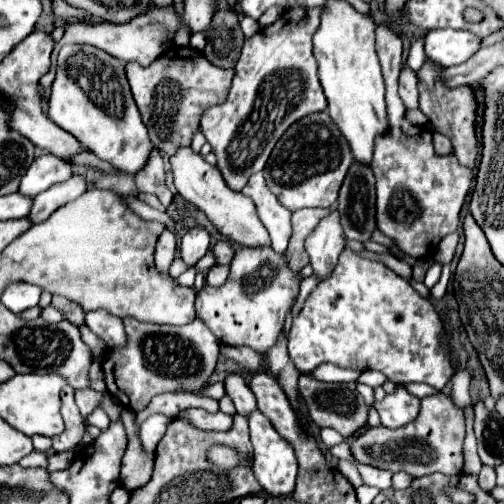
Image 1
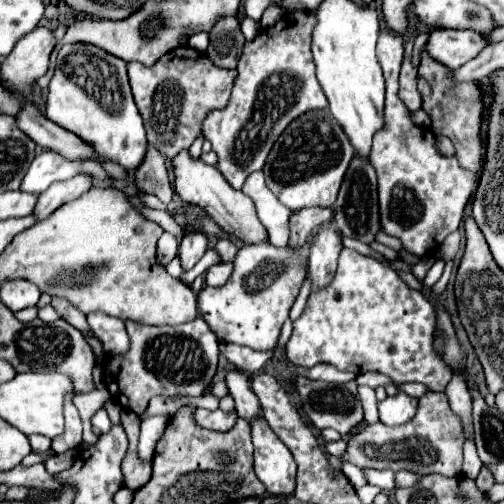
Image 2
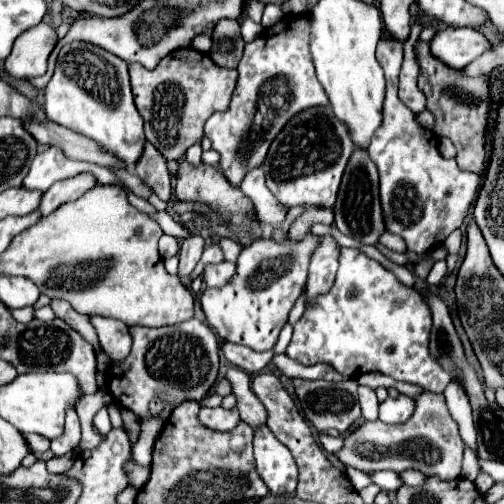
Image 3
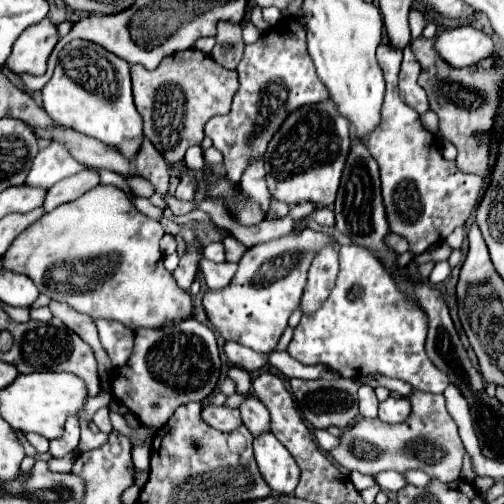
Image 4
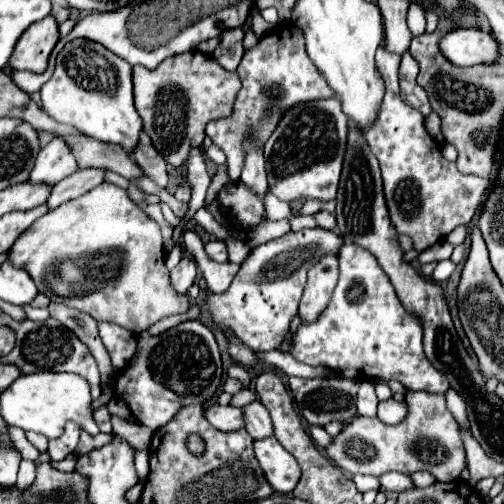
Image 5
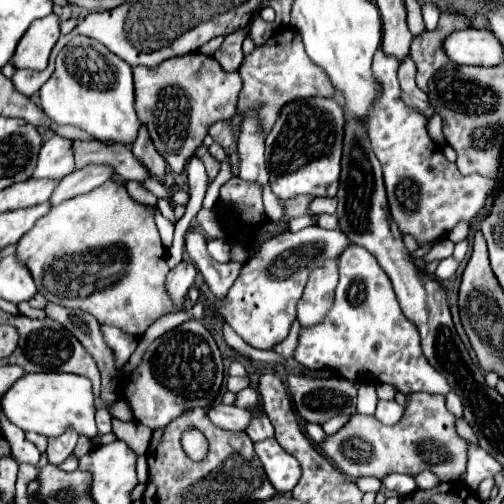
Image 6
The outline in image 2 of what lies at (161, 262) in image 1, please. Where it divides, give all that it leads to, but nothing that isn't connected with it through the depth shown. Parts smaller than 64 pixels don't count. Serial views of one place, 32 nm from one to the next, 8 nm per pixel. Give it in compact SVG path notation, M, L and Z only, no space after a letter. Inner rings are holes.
M162 234L158 240L158 260L160 264L168 264L178 254L178 240L172 234Z

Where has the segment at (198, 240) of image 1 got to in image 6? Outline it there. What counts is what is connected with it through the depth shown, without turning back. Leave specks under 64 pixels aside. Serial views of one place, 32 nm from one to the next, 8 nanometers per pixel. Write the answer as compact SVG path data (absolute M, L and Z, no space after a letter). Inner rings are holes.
M180 262L174 270L166 276L166 292L172 298L172 304L180 308L186 302L188 288L194 284L196 278L196 266L192 262Z

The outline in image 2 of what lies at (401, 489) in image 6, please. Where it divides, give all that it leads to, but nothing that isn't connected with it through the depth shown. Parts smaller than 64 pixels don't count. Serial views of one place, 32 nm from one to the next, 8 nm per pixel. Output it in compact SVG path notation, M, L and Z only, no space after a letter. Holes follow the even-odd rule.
M362 470L368 484L374 484L382 490L396 490L396 480L394 480L394 472L392 470Z

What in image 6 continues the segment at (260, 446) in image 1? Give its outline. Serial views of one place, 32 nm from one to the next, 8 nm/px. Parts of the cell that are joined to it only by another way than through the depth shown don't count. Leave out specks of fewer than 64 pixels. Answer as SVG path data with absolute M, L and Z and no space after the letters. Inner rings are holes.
M274 438L256 442L254 448L256 448L256 454L260 456L264 470L268 474L272 486L276 488L276 492L280 492L280 494L290 492L292 486L296 486L300 480L298 460L294 460L284 448L280 448L280 444Z

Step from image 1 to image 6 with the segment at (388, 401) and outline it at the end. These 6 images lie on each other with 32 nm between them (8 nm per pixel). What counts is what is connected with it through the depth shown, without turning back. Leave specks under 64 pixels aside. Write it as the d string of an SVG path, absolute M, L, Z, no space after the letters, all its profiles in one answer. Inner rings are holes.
M378 400L378 406L376 406L376 420L382 422L382 424L396 424L396 420L400 420L404 408L398 406L394 400L392 402L386 402L386 400Z

